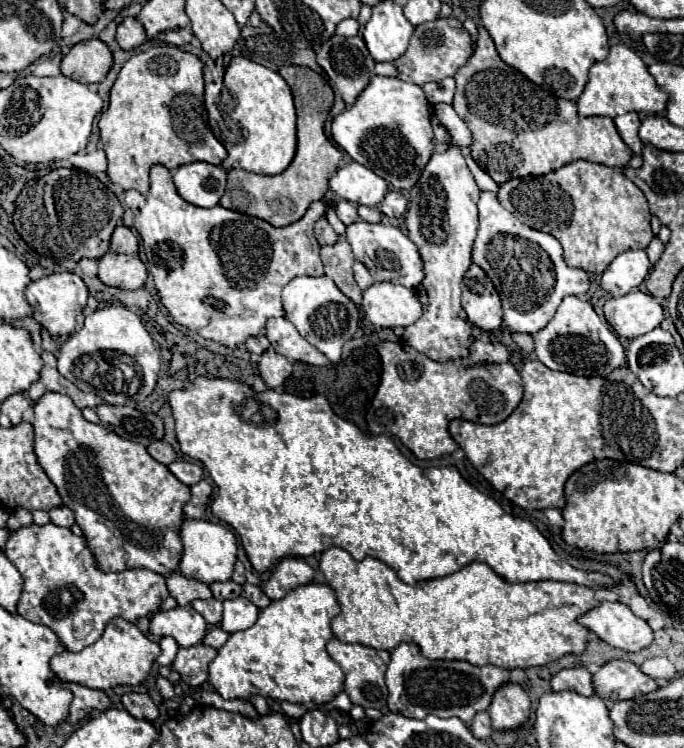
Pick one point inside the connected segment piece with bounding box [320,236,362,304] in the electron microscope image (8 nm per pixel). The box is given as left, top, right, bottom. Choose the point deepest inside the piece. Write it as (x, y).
(338, 259)

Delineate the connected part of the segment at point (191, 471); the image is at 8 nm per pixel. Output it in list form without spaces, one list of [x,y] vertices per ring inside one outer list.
[[[174,460],[172,464],[168,464],[168,470],[186,486],[192,486],[202,478],[202,468],[194,462],[186,462],[186,460]]]

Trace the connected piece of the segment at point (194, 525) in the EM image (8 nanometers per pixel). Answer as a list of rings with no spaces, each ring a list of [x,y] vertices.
[[[186,518],[180,526],[180,540],[182,540],[182,558],[180,558],[180,572],[196,578],[204,584],[212,582],[226,582],[232,576],[234,562],[236,562],[236,536],[224,524],[214,524],[208,520],[190,520]]]

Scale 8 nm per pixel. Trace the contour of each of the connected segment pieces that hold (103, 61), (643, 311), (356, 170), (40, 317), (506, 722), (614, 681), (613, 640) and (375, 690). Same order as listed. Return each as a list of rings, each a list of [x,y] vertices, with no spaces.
[[[84,40],[78,42],[70,48],[70,52],[62,58],[62,74],[82,82],[82,84],[90,84],[90,82],[102,82],[108,74],[108,70],[112,68],[112,52],[108,50],[108,46],[98,40]]]
[[[632,290],[620,298],[610,298],[604,304],[604,316],[614,332],[628,340],[654,330],[664,320],[660,302],[652,294],[640,290]]]
[[[350,162],[330,178],[330,194],[334,198],[332,206],[342,200],[358,206],[378,206],[388,194],[388,184],[362,164]]]
[[[58,272],[58,274],[48,274],[42,276],[40,280],[34,280],[26,288],[26,298],[32,306],[32,316],[54,336],[58,334],[70,334],[76,326],[76,318],[86,306],[88,298],[88,288],[82,282],[78,274],[72,272]]]
[[[506,682],[496,690],[488,714],[496,730],[518,728],[530,716],[530,698],[520,684]]]
[[[610,660],[592,676],[594,694],[602,700],[632,700],[658,688],[658,684],[640,672],[632,662]]]
[[[602,602],[578,618],[602,642],[624,652],[638,652],[652,642],[652,628],[622,602]]]
[[[332,638],[326,646],[330,658],[342,668],[346,680],[344,680],[344,692],[352,700],[352,704],[360,704],[362,708],[376,708],[382,710],[386,706],[386,682],[384,682],[384,672],[390,662],[390,654],[386,650],[374,650],[368,646],[360,644],[346,644],[340,642],[338,638]]]

